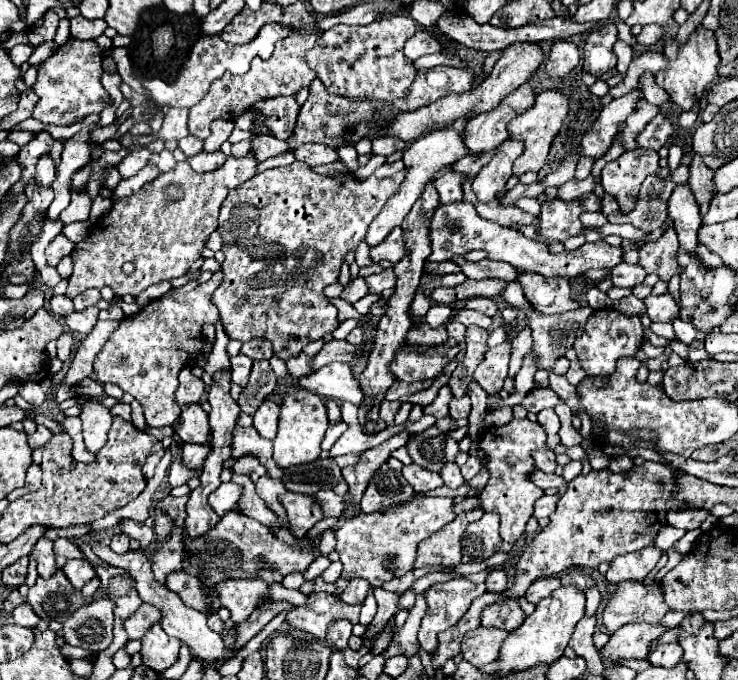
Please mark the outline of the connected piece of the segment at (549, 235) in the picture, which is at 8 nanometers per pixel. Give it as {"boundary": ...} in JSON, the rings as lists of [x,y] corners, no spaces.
{"boundary":[[[588,195],[572,201],[556,201],[542,205],[538,235],[544,241],[566,241],[568,237],[582,235],[584,225],[580,215],[586,211],[602,211],[602,199],[598,195]]]}

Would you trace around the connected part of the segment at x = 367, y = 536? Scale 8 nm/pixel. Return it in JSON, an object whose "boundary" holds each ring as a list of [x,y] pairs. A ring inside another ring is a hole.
{"boundary":[[[414,497],[412,501],[396,505],[386,513],[360,513],[336,531],[336,551],[340,553],[340,561],[344,565],[342,579],[352,581],[362,577],[370,581],[372,587],[382,587],[394,577],[404,577],[414,569],[416,547],[422,539],[440,531],[446,523],[450,523],[456,515],[452,513],[452,497]],[[392,561],[394,569],[388,569],[384,563]]]}

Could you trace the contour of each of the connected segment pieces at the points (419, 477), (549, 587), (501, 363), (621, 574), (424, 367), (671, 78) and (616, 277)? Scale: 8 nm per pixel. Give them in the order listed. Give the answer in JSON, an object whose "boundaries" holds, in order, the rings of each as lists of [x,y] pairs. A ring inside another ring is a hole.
{"boundaries":[[[[410,463],[410,465],[402,467],[402,475],[412,485],[412,489],[416,493],[428,493],[428,491],[444,485],[444,481],[442,481],[442,477],[438,473],[432,473],[428,469],[422,469],[416,463]]],[[[540,577],[540,581],[534,581],[534,585],[530,585],[530,589],[526,591],[526,599],[536,605],[540,599],[552,595],[552,591],[558,587],[560,587],[558,577]]],[[[504,325],[504,329],[506,329],[506,341],[492,347],[484,355],[484,361],[474,371],[474,379],[490,395],[498,393],[502,389],[502,383],[508,375],[508,361],[510,361],[510,351],[512,351],[512,347],[510,347],[512,325]]],[[[644,547],[644,549],[636,551],[636,553],[620,555],[610,563],[606,579],[610,583],[640,581],[656,567],[660,557],[662,557],[662,551],[658,547]]],[[[404,345],[396,353],[396,361],[392,363],[392,373],[400,381],[416,381],[416,379],[430,379],[440,375],[444,365],[458,355],[458,347],[452,347],[444,357],[430,357],[416,351],[412,345]]],[[[698,27],[684,45],[676,45],[674,39],[664,41],[664,53],[668,57],[668,65],[666,69],[662,69],[656,75],[656,83],[666,89],[666,93],[670,95],[670,99],[682,109],[682,111],[690,111],[694,105],[698,105],[708,89],[708,85],[712,85],[718,79],[718,63],[720,63],[720,55],[718,55],[718,47],[716,47],[716,37],[714,31],[706,31],[702,27]]],[[[618,263],[612,273],[610,273],[610,279],[616,287],[636,287],[644,281],[646,277],[646,271],[640,267],[640,265],[628,265],[628,263]]]]}

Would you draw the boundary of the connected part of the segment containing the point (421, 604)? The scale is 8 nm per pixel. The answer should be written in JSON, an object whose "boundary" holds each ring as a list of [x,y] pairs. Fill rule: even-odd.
{"boundary":[[[418,593],[416,595],[416,603],[410,609],[410,615],[408,615],[406,623],[400,629],[394,629],[394,635],[392,635],[390,645],[380,655],[384,659],[390,659],[394,655],[406,655],[406,657],[418,655],[418,647],[420,645],[418,645],[416,633],[420,629],[420,621],[422,621],[424,615],[426,615],[426,593]]]}

